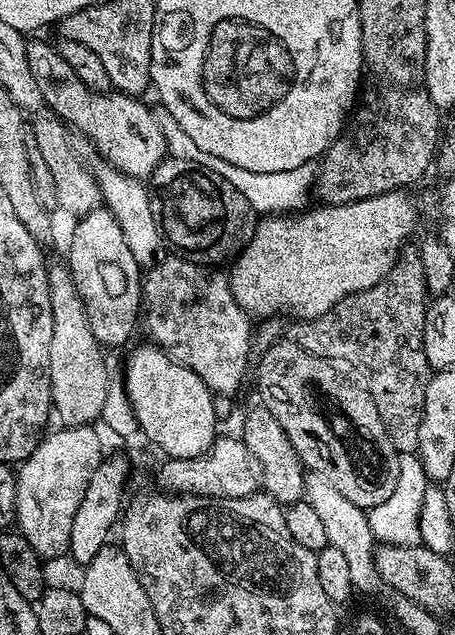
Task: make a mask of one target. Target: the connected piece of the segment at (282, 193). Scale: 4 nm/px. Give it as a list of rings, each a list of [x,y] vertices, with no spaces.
[[[162,112],[158,116],[158,121],[160,129],[164,133],[166,150],[170,153],[170,156],[185,159],[187,162],[199,163],[201,166],[207,167],[208,170],[215,171],[217,175],[222,175],[223,179],[227,179],[251,203],[254,212],[258,214],[285,215],[290,211],[300,210],[304,206],[301,204],[308,199],[309,193],[311,197],[314,192],[315,169],[312,164],[307,163],[303,167],[295,167],[291,171],[249,171],[247,168],[236,167],[234,164],[227,163],[225,159],[216,158],[200,150],[192,142],[191,137],[179,127],[179,123],[175,121],[171,114]]]

